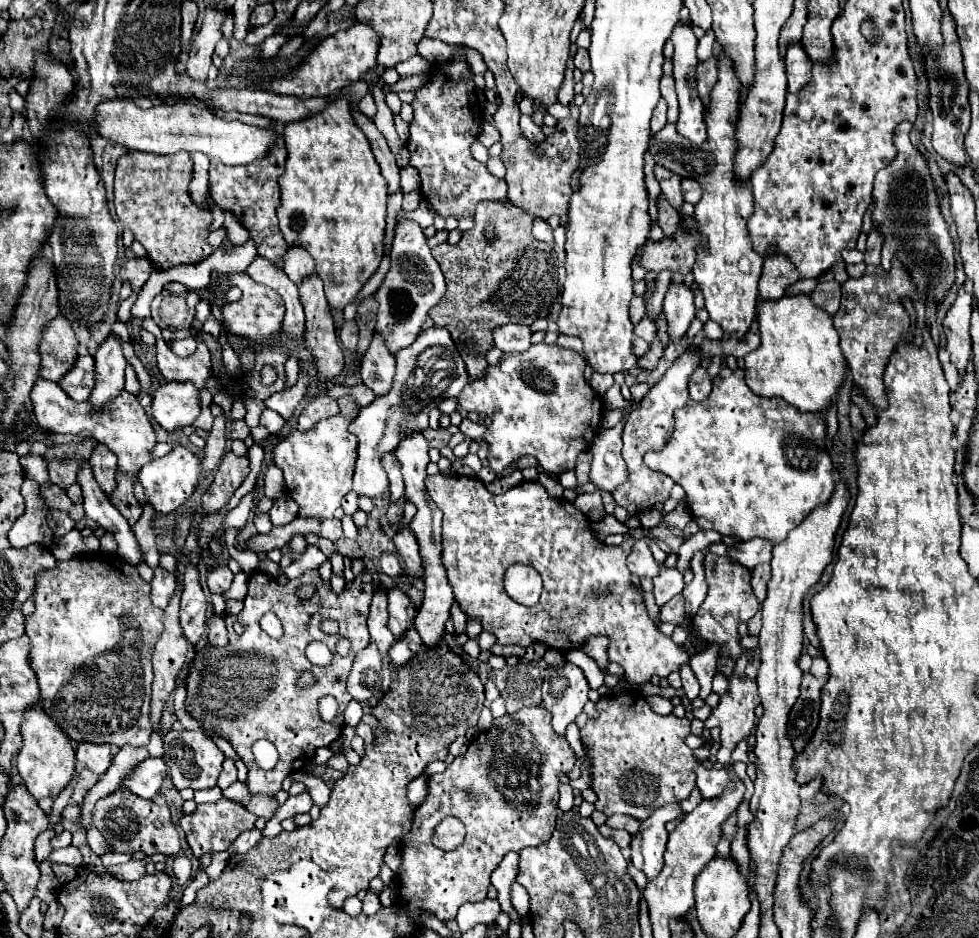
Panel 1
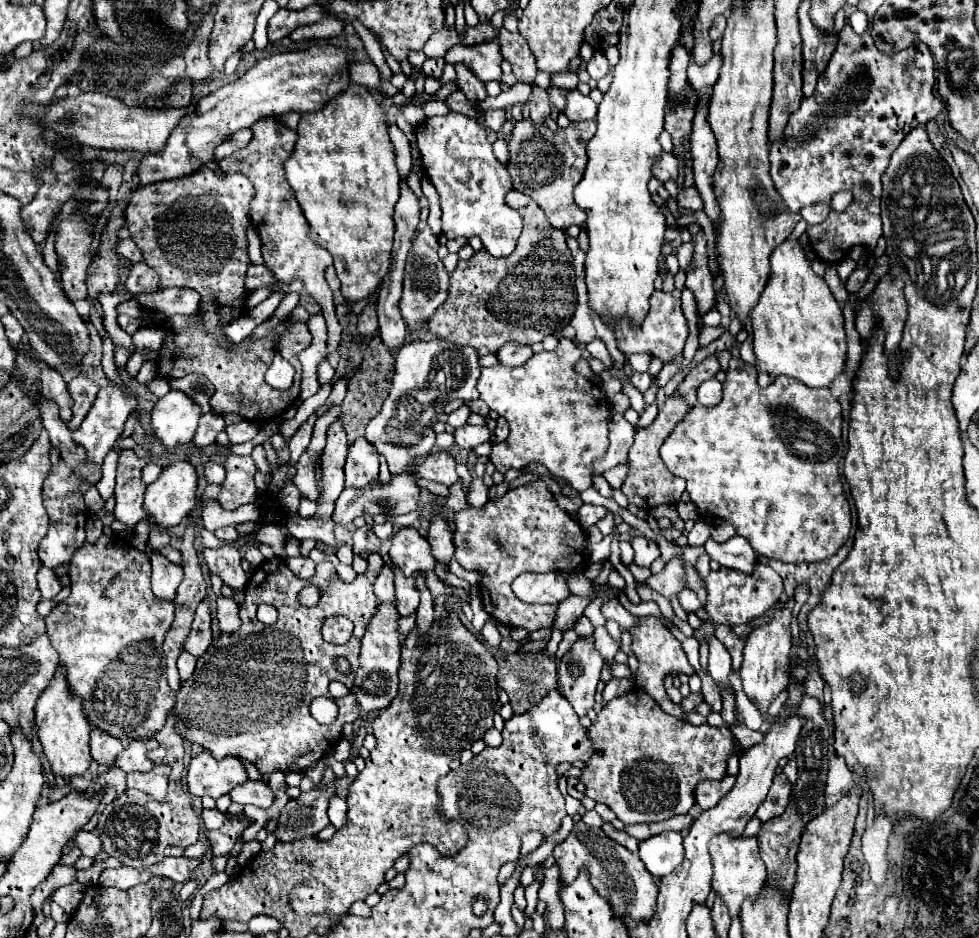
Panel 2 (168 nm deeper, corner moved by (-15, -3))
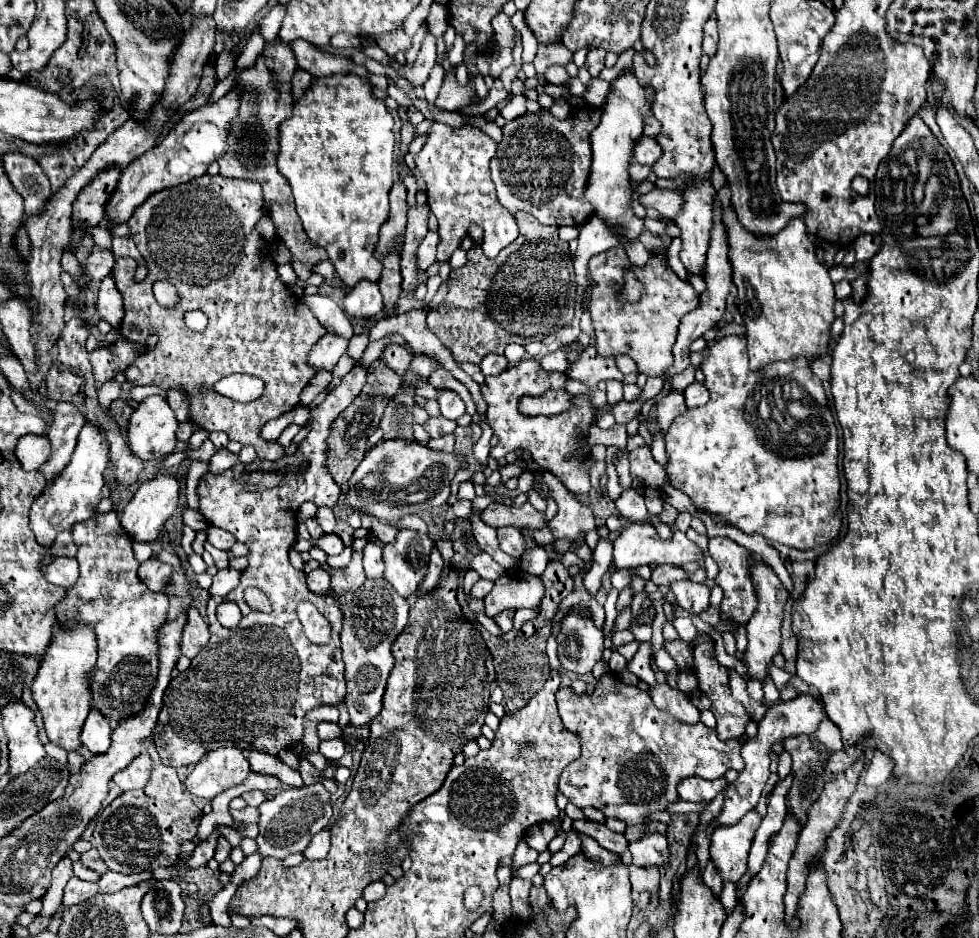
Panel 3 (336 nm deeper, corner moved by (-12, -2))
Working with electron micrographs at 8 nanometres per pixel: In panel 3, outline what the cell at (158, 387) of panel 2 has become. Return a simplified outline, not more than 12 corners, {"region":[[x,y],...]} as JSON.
{"region":[[133,387],[131,399],[137,403],[149,395],[165,395],[159,387]]}

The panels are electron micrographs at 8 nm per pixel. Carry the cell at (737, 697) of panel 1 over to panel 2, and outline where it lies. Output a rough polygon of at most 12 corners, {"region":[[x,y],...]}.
{"region":[[788,598],[744,644],[742,688],[766,712],[788,680]]}

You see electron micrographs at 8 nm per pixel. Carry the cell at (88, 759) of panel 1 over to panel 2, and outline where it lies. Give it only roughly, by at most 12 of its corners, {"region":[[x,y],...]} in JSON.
{"region":[[100,728],[90,732],[90,752],[98,764],[112,766],[122,742]]}

